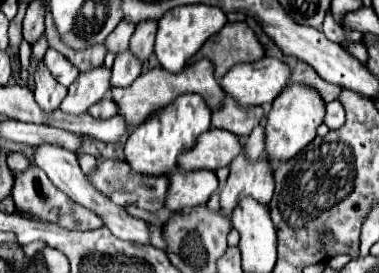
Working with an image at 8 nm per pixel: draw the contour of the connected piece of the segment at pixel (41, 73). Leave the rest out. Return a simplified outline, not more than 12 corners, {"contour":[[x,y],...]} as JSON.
{"contour":[[43,60],[35,68],[35,100],[45,112],[59,108],[59,86]]}

